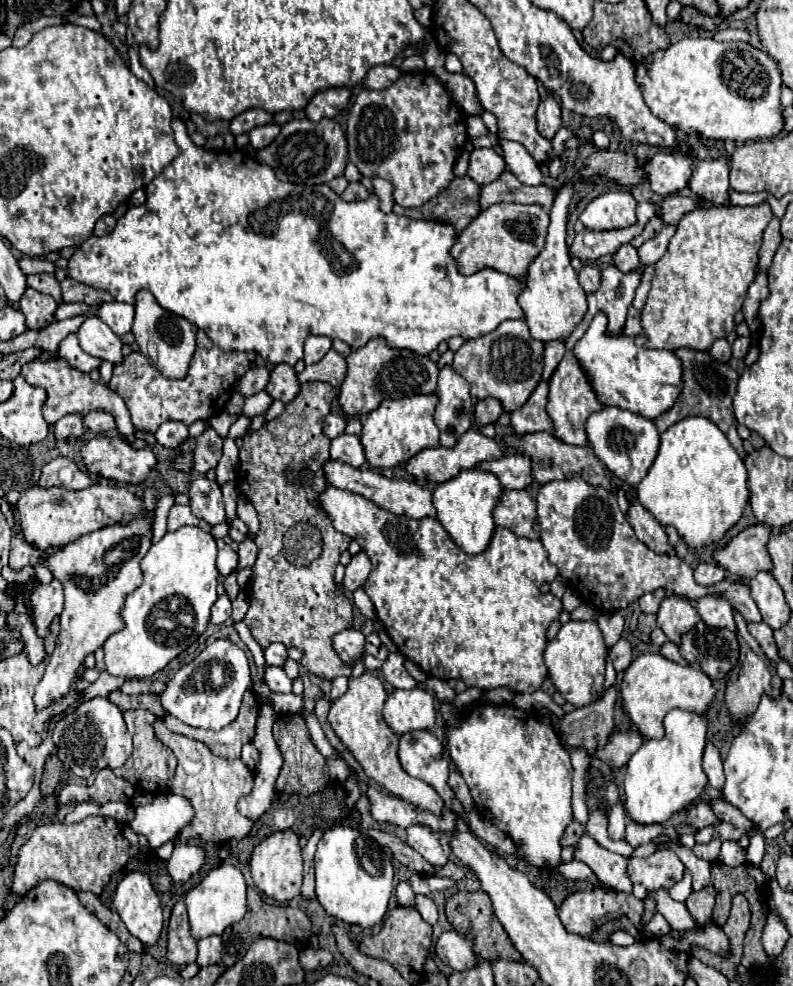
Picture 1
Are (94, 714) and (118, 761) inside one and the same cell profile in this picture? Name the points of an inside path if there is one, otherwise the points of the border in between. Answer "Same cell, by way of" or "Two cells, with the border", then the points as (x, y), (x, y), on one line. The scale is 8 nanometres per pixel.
Same cell, by way of (116, 726)

